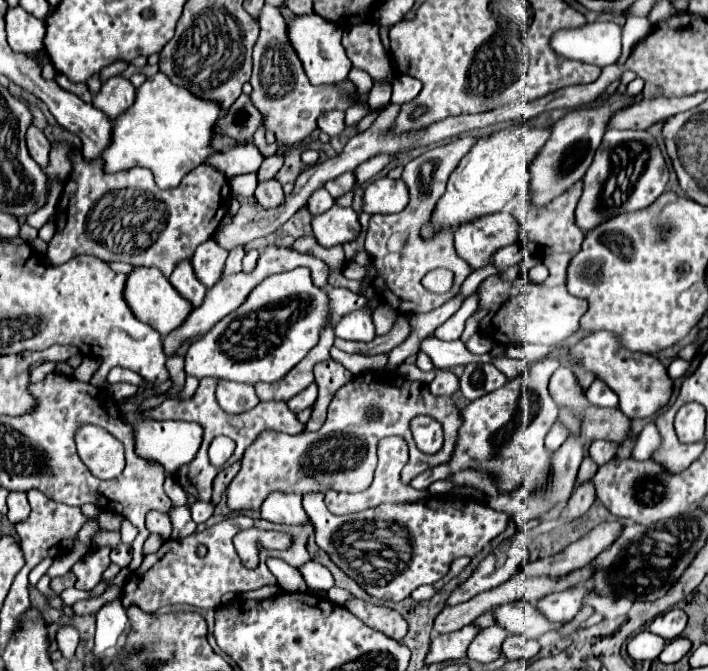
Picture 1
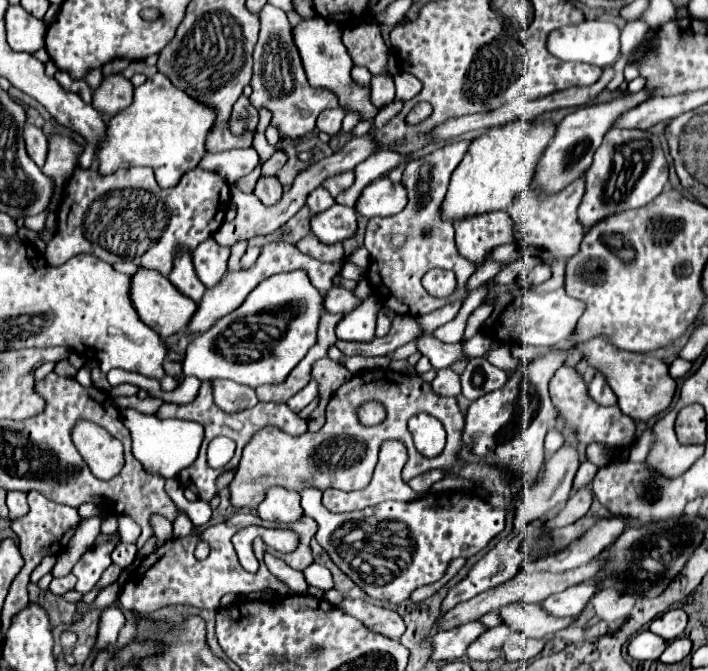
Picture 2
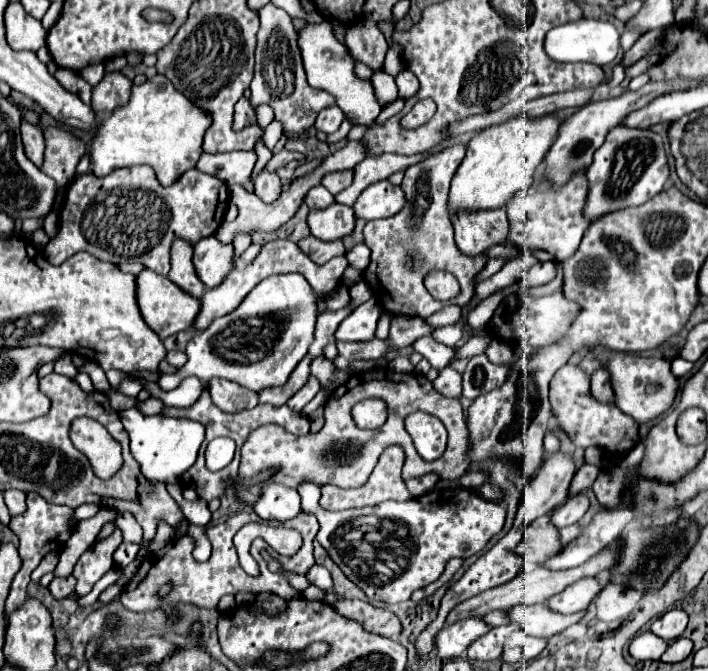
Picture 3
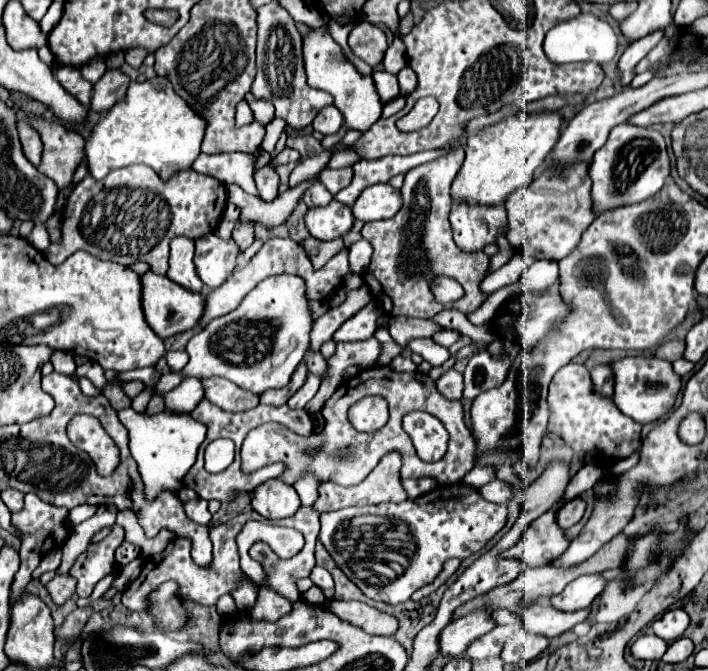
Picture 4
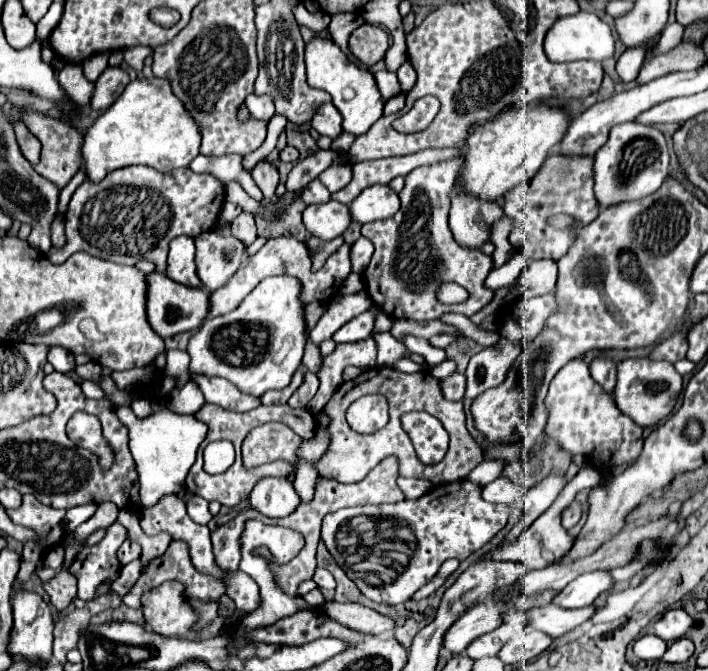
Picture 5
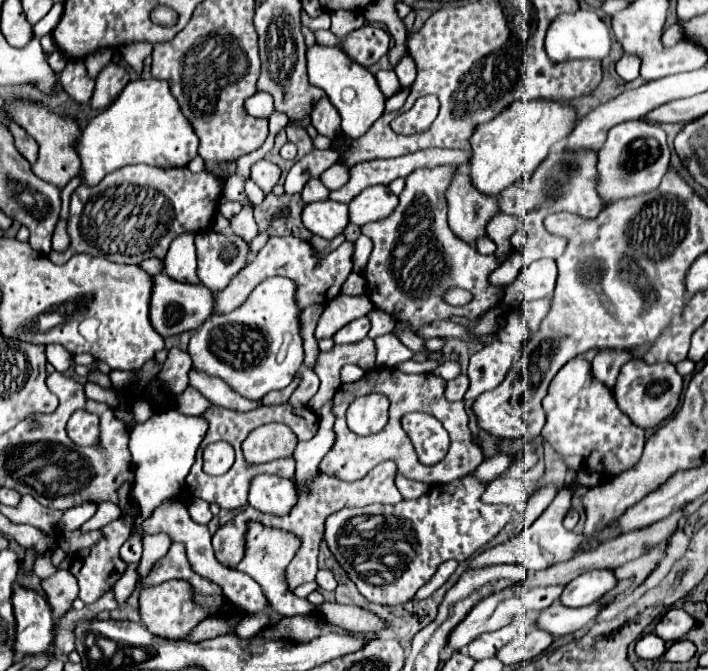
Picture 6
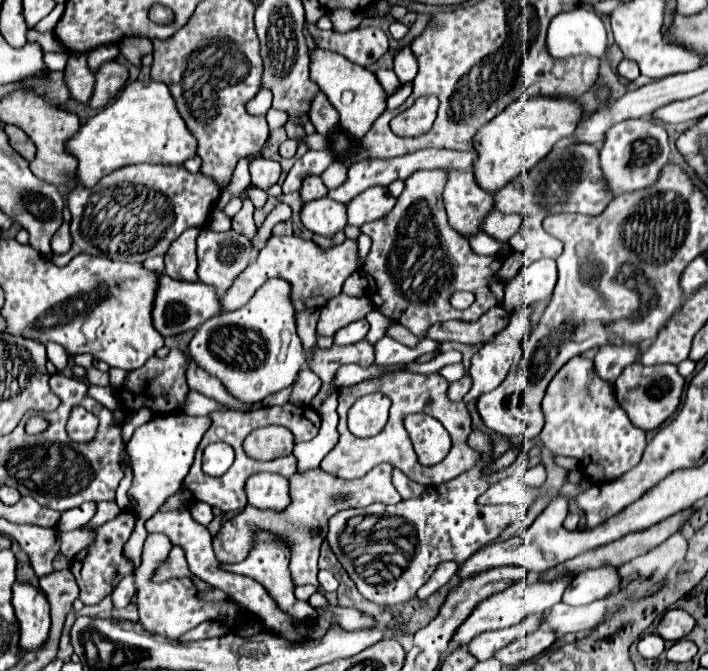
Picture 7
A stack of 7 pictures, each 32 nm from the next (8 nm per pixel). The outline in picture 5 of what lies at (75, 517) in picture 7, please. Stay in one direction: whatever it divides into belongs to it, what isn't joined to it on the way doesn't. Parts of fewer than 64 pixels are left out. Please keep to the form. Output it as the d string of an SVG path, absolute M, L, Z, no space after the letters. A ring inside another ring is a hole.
M82 504L82 506L70 508L70 510L66 512L66 518L64 518L66 528L68 528L68 530L74 530L78 524L86 522L94 512L96 512L96 506L92 506L92 504Z

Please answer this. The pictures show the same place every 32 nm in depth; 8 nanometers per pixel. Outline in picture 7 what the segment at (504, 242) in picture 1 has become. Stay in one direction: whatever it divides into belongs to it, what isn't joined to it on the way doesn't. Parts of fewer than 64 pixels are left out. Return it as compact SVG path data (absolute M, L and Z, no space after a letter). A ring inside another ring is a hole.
M450 170L444 188L444 206L450 226L470 240L482 232L484 218L494 210L494 196L474 184L472 172Z

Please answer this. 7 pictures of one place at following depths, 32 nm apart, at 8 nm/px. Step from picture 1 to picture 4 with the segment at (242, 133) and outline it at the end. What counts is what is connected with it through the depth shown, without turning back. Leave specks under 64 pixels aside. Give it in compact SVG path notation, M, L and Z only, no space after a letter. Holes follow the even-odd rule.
M242 100L242 102L238 102L238 106L236 106L236 126L240 128L240 126L246 126L246 124L250 124L250 122L254 122L254 114L252 114L248 102Z

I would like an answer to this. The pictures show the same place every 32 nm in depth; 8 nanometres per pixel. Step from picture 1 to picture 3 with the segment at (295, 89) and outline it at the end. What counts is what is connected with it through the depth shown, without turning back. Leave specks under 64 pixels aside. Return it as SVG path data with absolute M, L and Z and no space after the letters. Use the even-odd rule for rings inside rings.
M266 4L260 12L260 32L256 46L256 66L254 80L250 84L252 106L268 104L274 110L274 120L278 120L284 128L286 136L300 136L314 126L314 120L320 110L336 106L336 98L326 90L310 88L306 82L306 74L302 68L300 48L296 44L296 30L290 22L290 16L276 8L274 4Z

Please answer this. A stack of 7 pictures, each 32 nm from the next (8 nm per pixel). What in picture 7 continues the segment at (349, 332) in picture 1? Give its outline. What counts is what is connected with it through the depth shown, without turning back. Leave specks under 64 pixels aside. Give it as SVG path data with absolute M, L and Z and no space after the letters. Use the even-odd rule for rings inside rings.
M366 318L352 322L334 334L334 344L356 344L356 342L366 338L368 330L370 330L370 324Z

